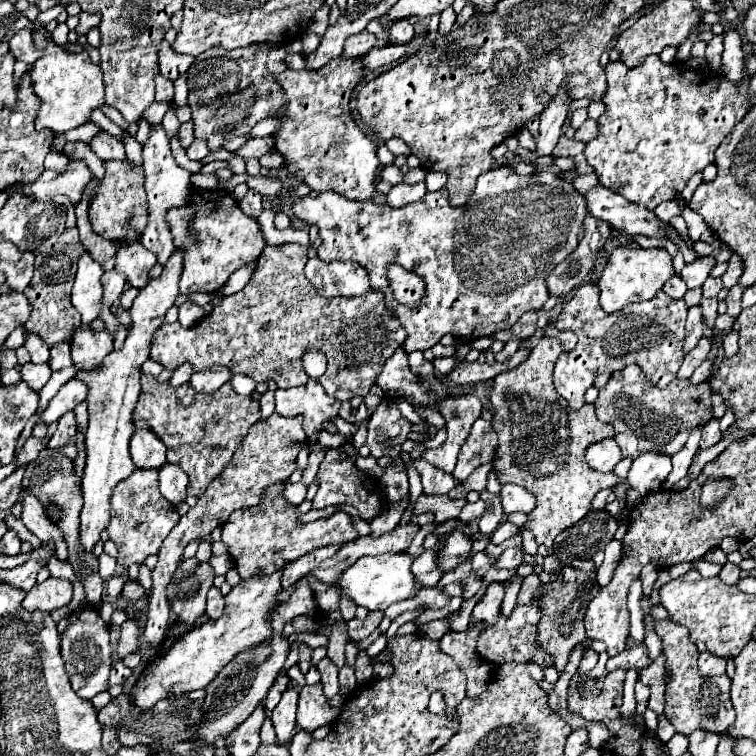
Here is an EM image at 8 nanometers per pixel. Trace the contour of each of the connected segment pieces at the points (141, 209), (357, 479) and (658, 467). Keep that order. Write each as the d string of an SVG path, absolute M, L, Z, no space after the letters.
M108 161L104 165L106 165L106 177L102 181L98 195L90 201L92 229L98 235L110 237L116 243L132 243L140 239L146 227L146 219L148 219L142 167L130 167L128 161Z
M328 449L326 459L320 465L320 471L318 471L320 489L318 489L318 493L312 501L314 509L322 509L322 507L328 507L328 505L352 505L360 511L360 517L364 521L372 521L378 515L380 507L374 507L374 491L368 489L368 477L354 467L350 457L346 461L338 461L340 453L342 451L338 451L338 449Z
M654 451L642 453L638 459L634 459L626 481L640 495L648 495L648 493L654 493L660 489L660 485L668 477L670 469L672 469L672 459L668 455L654 453Z

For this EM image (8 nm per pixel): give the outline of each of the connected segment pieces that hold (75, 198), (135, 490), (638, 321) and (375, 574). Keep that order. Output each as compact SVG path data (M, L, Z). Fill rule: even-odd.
M68 159L68 167L64 171L46 171L38 177L38 181L30 185L12 185L4 193L12 195L18 191L32 197L34 201L50 201L56 195L64 195L72 205L78 205L86 185L92 179L94 175L82 159Z
M134 469L134 473L126 477L126 481L120 481L112 489L110 503L110 523L106 531L118 547L118 563L122 567L144 563L148 555L156 555L162 547L162 541L180 519L176 507L162 497L158 489L158 473L154 469Z
M596 285L578 287L570 301L564 305L556 327L576 333L578 345L562 353L554 367L554 387L572 409L584 405L584 393L592 387L594 377L608 371L620 371L632 363L640 365L644 373L656 387L666 387L676 379L676 373L684 361L684 321L686 321L686 303L680 299L670 299L664 291L658 291L654 299L632 303L618 313L606 313L598 301L600 293Z
M386 553L378 557L360 557L354 565L344 569L340 579L334 583L334 587L340 589L340 595L348 597L356 607L366 607L368 611L384 611L388 605L414 597L420 587L414 581L414 575L410 571L410 565L414 559L406 553Z

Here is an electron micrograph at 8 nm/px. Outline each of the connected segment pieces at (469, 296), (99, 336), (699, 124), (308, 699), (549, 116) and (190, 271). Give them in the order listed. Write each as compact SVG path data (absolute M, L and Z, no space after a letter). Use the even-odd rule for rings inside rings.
M446 189L426 193L420 201L400 209L370 201L350 201L338 193L326 191L316 197L306 195L296 199L292 203L292 213L306 225L318 227L322 239L318 257L322 261L356 261L368 271L372 289L384 291L388 309L394 311L408 333L404 343L406 353L432 349L446 333L470 341L474 337L488 337L496 331L506 331L506 297L510 297L510 325L514 325L522 313L540 309L548 301L548 269L542 269L538 277L530 277L526 285L510 289L510 293L478 293L478 301L474 301L474 289L462 285L462 277L458 277L458 269L454 269L454 233L458 233L458 217L462 217L466 209L448 205ZM392 263L402 265L424 279L426 295L418 305L406 307L394 301L390 279L384 275Z
M80 325L72 339L72 361L84 371L94 371L102 359L114 349L108 331L94 331L90 325Z
M650 55L640 67L634 69L628 69L622 61L608 63L606 77L608 89L602 97L606 111L598 119L598 137L586 145L584 155L588 165L598 175L600 185L624 195L634 203L642 203L648 209L654 209L662 201L674 199L694 173L704 171L706 165L714 165L714 151L750 109L750 97L746 91L742 93L724 75L684 67L678 69L678 63L666 65L658 55Z
M322 683L316 685L304 685L300 691L300 699L298 699L298 719L296 723L312 733L322 725L330 725L332 721L336 721L338 717L338 709L332 709L328 705L326 695L322 693Z
M566 85L558 91L558 95L550 101L550 105L540 115L540 137L536 139L536 153L538 155L550 155L556 147L560 135L564 133L562 127L568 119L570 111L570 97L566 93Z
M214 189L196 191L194 195L196 199L192 199L186 207L170 209L166 215L174 245L184 251L180 295L190 295L196 291L218 293L226 285L228 277L242 265L256 261L266 245L256 219L244 215L230 193Z

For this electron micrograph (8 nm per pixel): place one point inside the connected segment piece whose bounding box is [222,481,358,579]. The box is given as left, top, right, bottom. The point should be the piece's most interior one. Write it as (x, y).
(262, 540)

